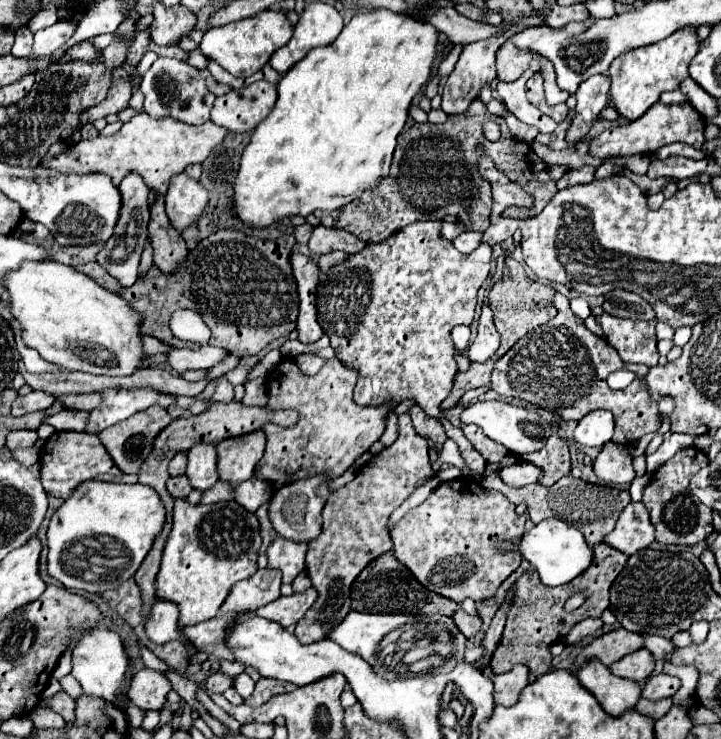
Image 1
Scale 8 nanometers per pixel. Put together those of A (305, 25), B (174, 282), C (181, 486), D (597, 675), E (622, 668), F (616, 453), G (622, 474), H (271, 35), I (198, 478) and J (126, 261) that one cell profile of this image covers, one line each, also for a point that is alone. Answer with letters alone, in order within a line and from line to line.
A
B
C
D
E
F G
H
I
J

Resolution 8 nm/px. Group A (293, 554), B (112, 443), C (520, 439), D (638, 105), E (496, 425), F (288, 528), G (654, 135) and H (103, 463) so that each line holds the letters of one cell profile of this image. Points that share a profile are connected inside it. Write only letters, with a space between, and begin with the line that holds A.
A
B
C E
D
F
G
H

